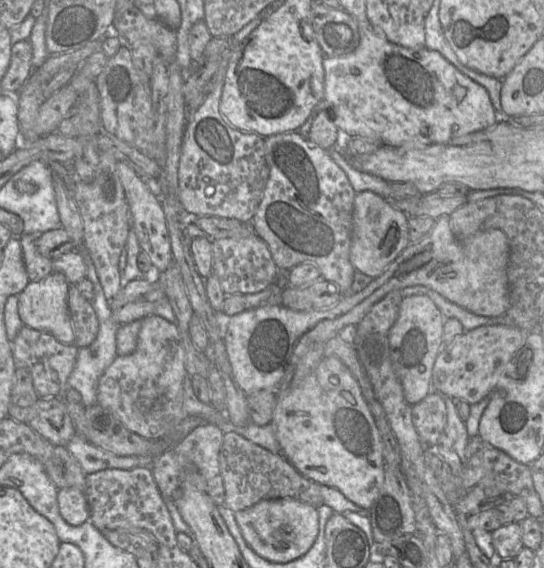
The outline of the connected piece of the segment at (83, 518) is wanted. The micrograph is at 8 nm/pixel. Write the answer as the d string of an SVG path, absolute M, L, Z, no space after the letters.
M69 487L58 490L59 511L63 519L72 526L80 526L90 518L87 497L79 488Z

